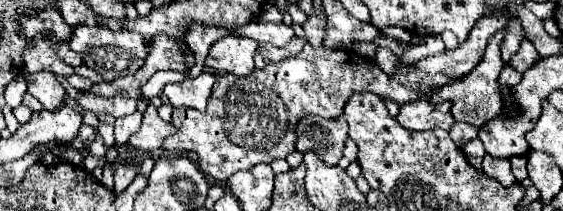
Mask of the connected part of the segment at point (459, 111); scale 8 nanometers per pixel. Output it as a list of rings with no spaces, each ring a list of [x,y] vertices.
[[[498,30],[488,40],[488,46],[486,46],[482,62],[468,76],[452,82],[448,86],[440,86],[438,90],[434,90],[430,100],[434,100],[434,104],[446,100],[452,102],[451,114],[455,121],[470,122],[470,124],[474,124],[478,128],[482,124],[490,122],[494,116],[498,116],[500,110],[502,110],[502,96],[500,96],[500,88],[498,88],[498,74],[504,68],[504,62],[500,60],[500,44],[502,44],[502,40],[504,40],[504,34],[502,34],[502,30]]]

